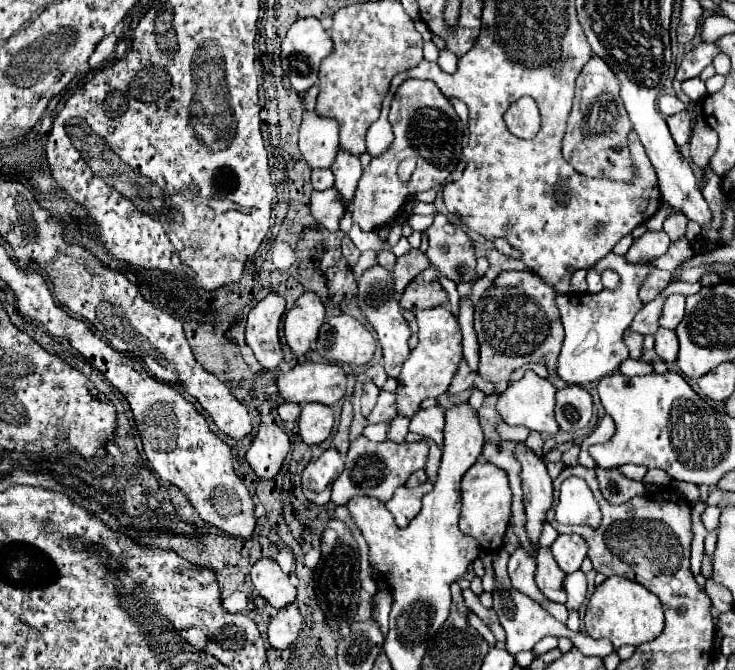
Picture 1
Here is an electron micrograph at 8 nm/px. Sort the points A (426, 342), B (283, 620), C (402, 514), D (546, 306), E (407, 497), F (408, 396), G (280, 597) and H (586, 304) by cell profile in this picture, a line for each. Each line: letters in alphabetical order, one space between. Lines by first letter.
A F
B
C E
D
G
H

